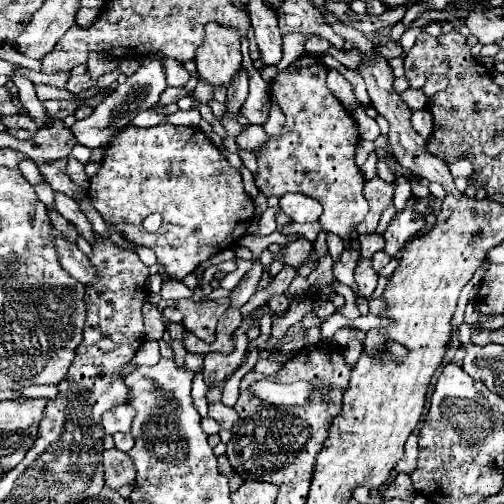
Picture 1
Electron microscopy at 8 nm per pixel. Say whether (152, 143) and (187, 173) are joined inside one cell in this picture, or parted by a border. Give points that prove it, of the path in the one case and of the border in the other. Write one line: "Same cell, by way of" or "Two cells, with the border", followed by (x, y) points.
Same cell, by way of (158, 152), (190, 158)

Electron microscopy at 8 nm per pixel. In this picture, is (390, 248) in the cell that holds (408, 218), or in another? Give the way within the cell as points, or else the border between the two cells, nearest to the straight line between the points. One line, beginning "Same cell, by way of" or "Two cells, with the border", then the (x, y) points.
Same cell, by way of (403, 227), (399, 245)

